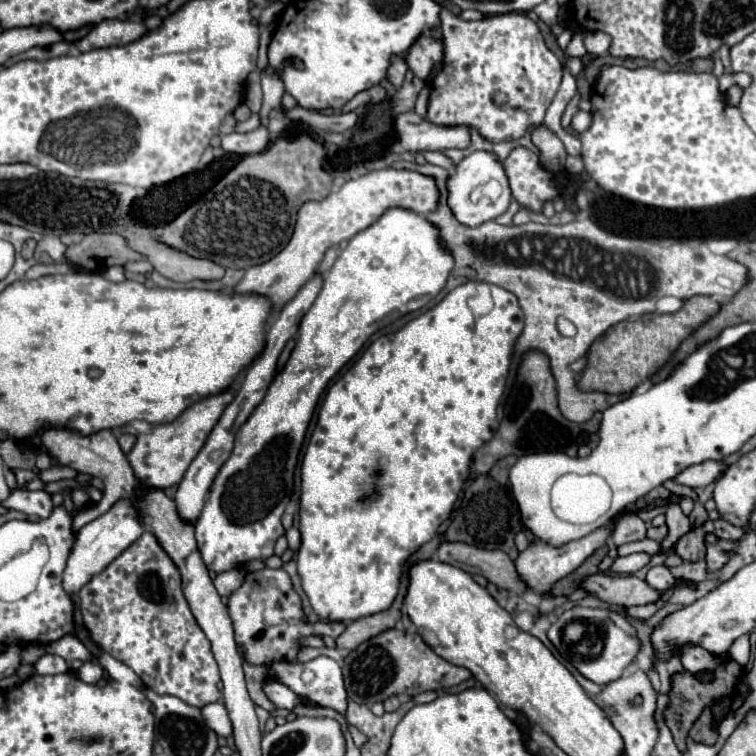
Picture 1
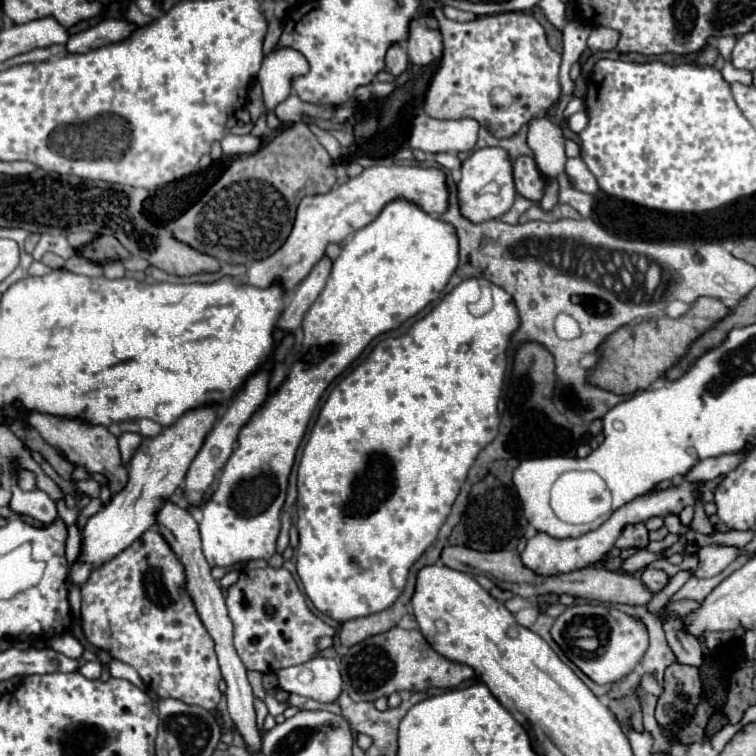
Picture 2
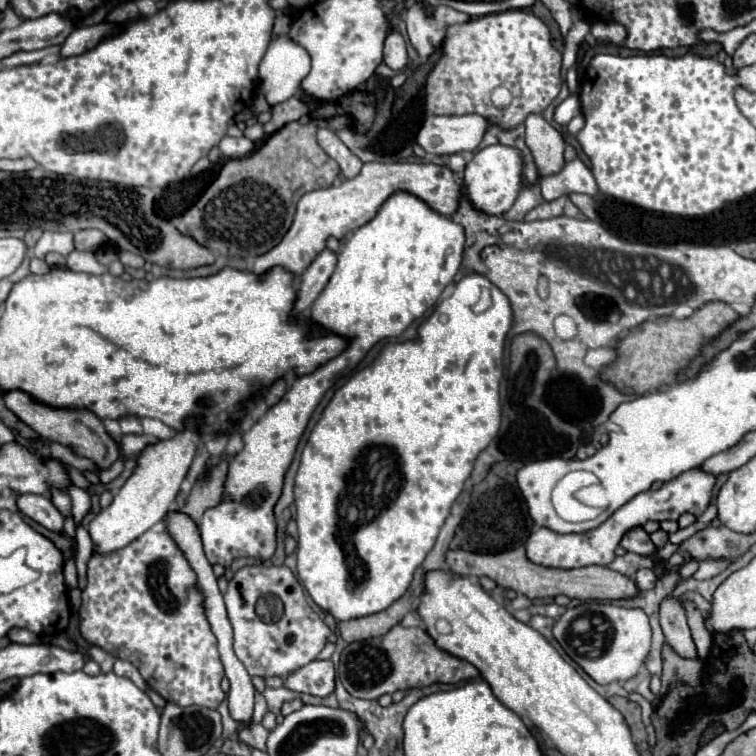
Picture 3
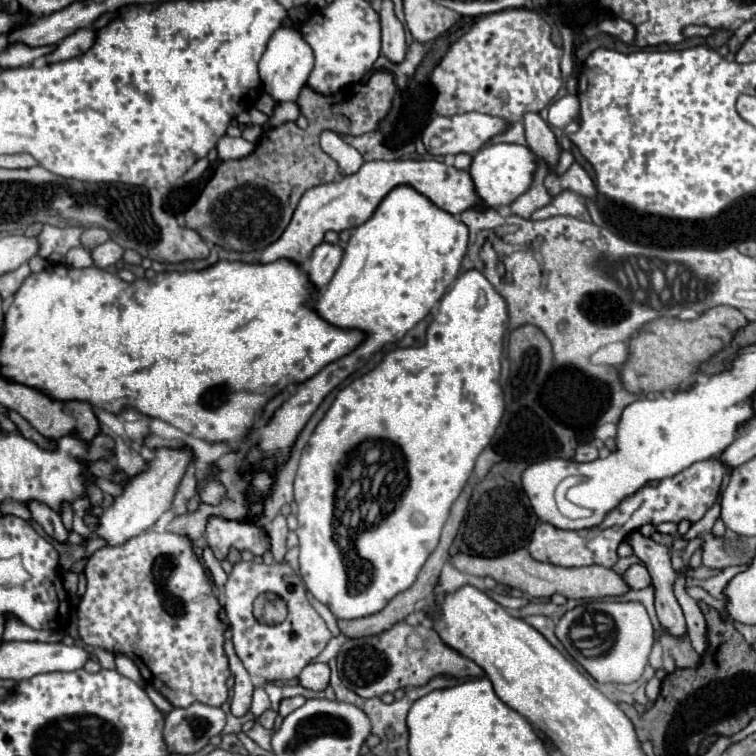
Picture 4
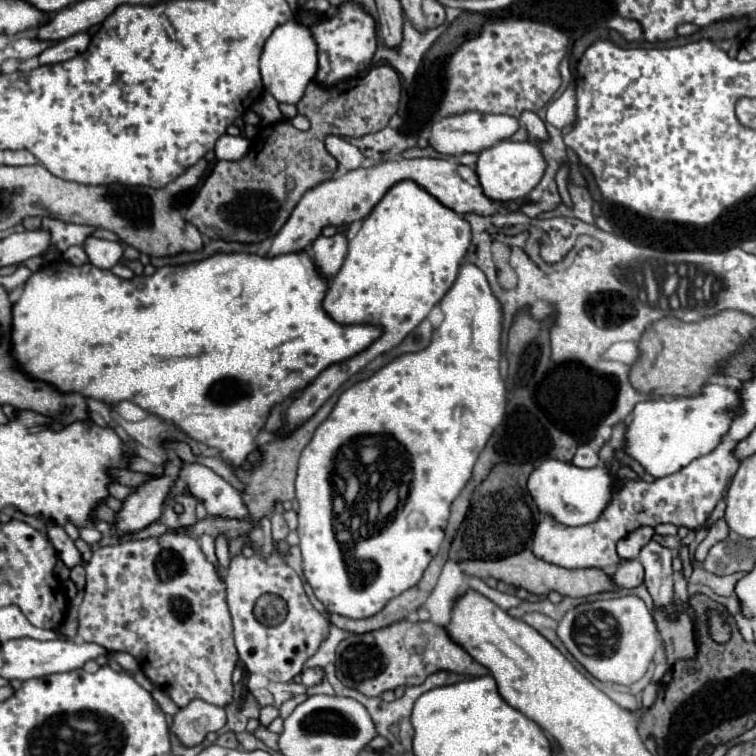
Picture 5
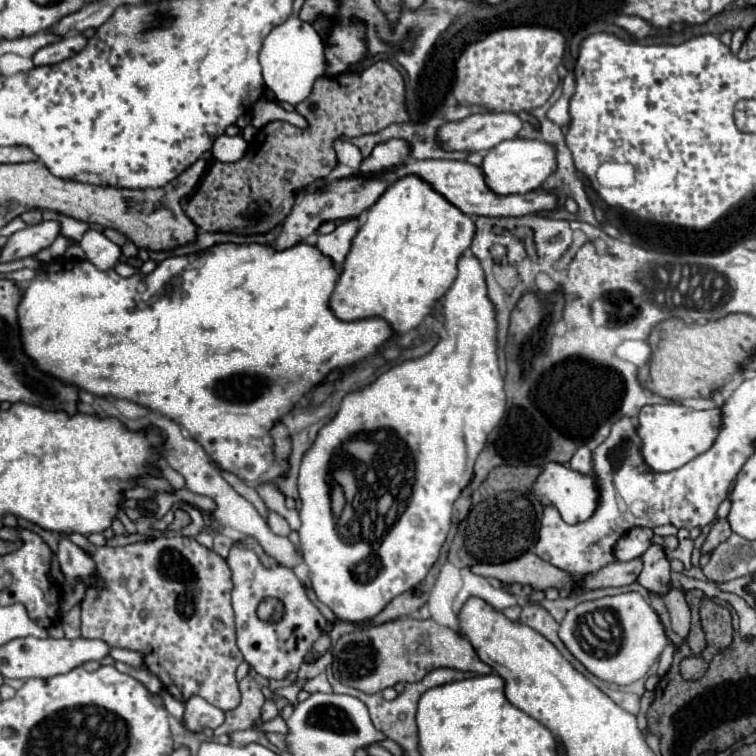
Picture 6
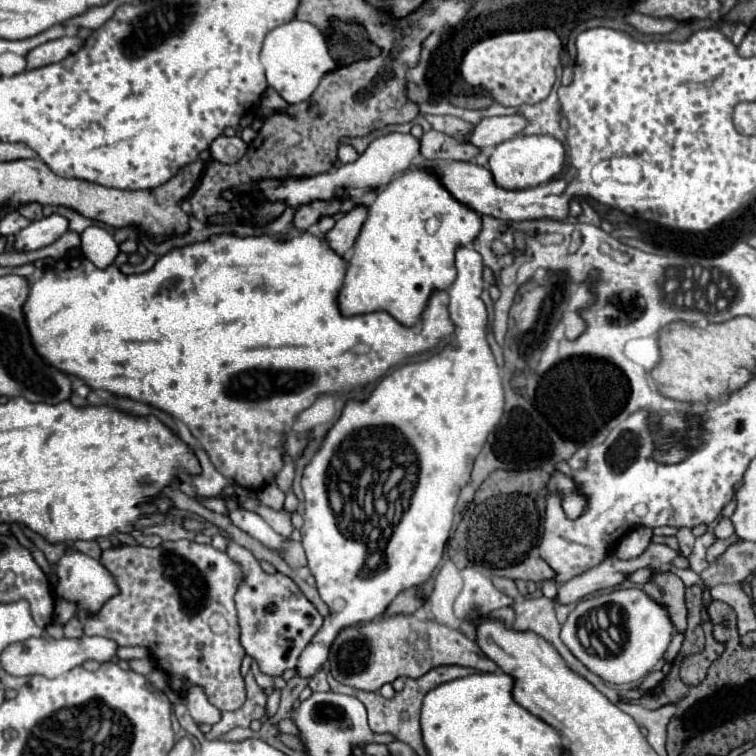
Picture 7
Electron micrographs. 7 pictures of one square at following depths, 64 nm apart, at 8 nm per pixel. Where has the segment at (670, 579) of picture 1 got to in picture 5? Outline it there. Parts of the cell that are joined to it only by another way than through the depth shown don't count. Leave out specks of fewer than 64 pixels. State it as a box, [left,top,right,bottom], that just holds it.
[610,560,644,588]

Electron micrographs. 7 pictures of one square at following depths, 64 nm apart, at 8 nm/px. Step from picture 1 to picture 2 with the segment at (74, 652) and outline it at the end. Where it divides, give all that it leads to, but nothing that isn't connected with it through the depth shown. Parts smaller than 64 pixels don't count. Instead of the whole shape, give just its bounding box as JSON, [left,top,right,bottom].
[48,634,84,658]

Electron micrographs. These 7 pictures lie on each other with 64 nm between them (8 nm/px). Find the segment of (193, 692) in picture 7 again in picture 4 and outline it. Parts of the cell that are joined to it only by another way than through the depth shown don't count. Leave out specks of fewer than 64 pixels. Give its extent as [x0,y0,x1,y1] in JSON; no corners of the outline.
[164,702,226,754]

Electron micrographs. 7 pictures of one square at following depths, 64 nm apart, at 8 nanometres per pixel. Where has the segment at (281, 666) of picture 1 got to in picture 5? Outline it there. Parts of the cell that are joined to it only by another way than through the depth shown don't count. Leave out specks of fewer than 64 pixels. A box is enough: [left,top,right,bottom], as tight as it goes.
[302,668,324,686]

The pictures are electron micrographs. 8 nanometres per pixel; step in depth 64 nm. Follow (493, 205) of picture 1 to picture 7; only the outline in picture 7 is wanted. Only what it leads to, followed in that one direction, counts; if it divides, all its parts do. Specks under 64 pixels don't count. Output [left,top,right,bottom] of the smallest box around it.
[490,136,566,188]

